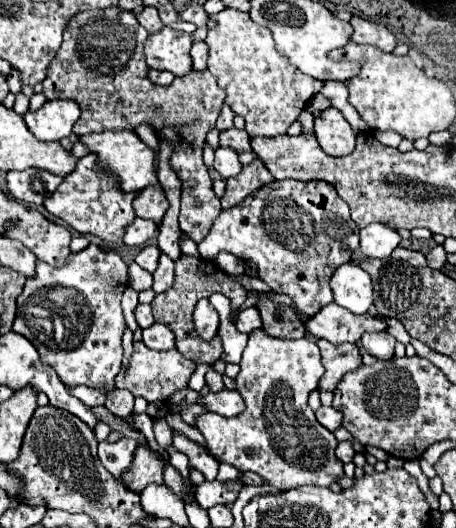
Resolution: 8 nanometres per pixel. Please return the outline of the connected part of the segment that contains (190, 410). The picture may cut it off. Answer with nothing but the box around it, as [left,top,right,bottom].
[180,404,206,427]

